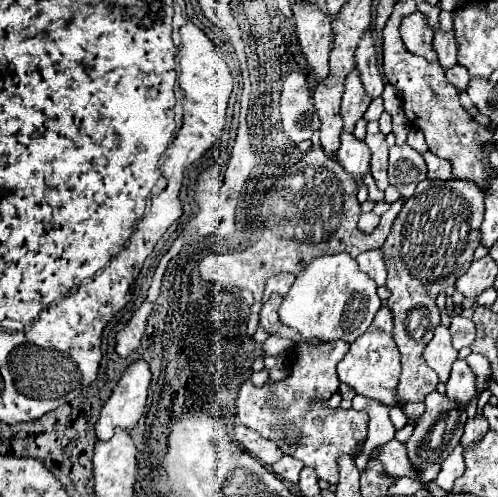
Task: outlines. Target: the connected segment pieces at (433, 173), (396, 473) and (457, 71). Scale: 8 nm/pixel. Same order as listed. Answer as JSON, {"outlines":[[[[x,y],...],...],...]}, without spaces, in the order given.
{"outlines":[[[[424,152],[424,160],[428,166],[428,180],[452,180],[448,160],[440,160],[438,156],[432,156],[432,152]]],[[[390,440],[388,444],[384,444],[382,454],[378,456],[378,460],[386,466],[386,472],[392,478],[400,478],[400,476],[418,478],[418,470],[414,470],[412,462],[408,460],[406,446],[402,442],[398,442],[398,440]]],[[[454,64],[452,68],[446,70],[446,78],[450,80],[450,84],[454,84],[458,90],[466,90],[468,82],[470,82],[470,74],[466,68],[462,68],[460,64]]]]}

